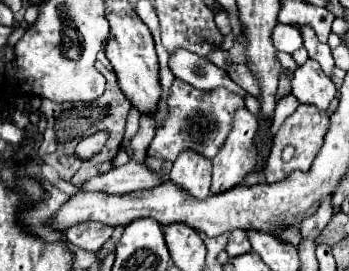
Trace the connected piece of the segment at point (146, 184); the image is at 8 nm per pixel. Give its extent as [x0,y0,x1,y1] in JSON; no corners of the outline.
[81,162,161,194]

